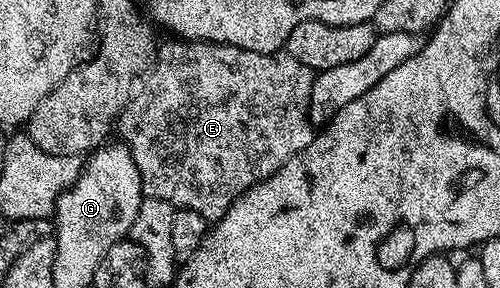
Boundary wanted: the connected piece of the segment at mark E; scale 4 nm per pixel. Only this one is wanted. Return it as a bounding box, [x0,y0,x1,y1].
[117,39,316,223]

